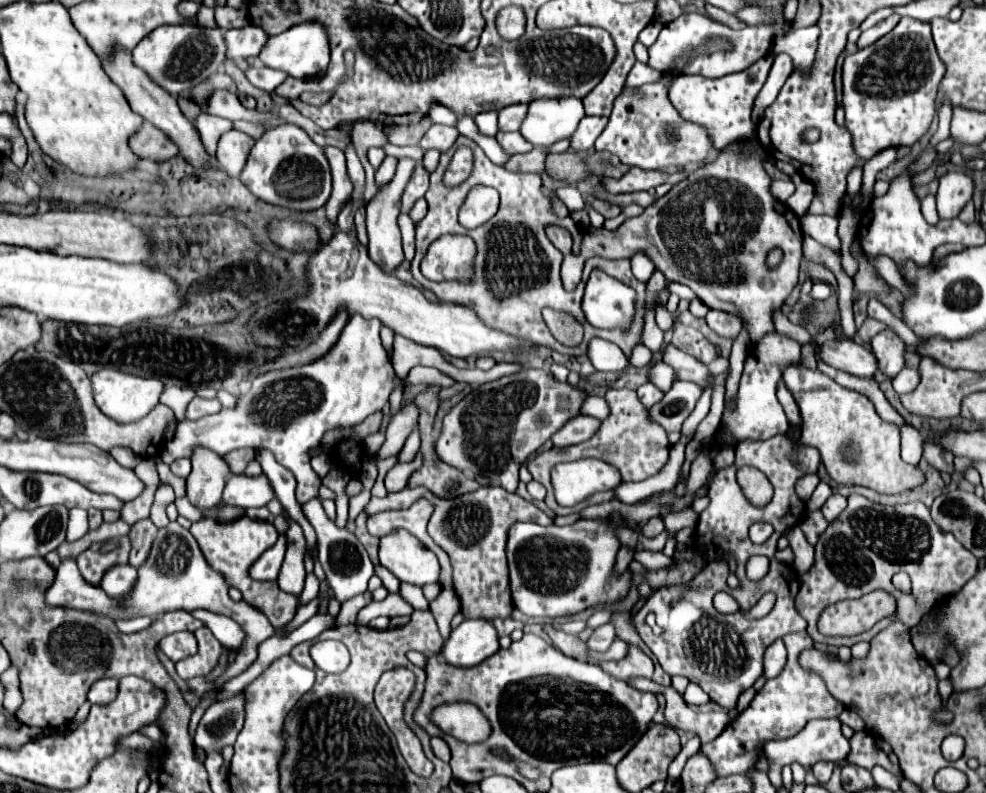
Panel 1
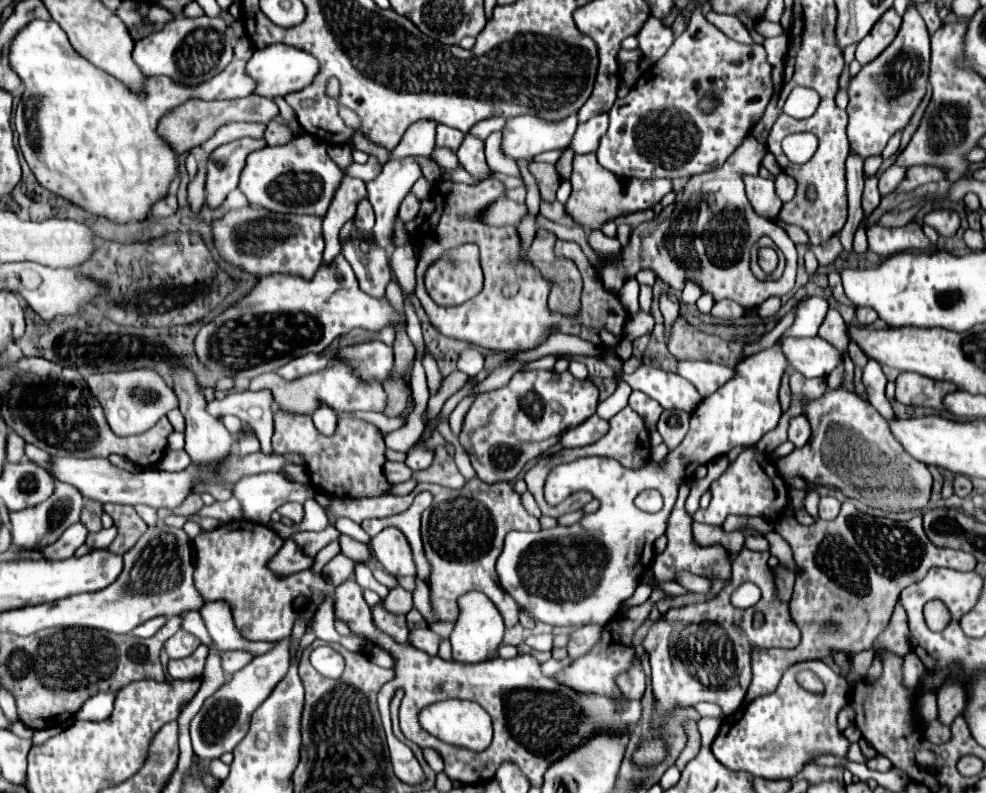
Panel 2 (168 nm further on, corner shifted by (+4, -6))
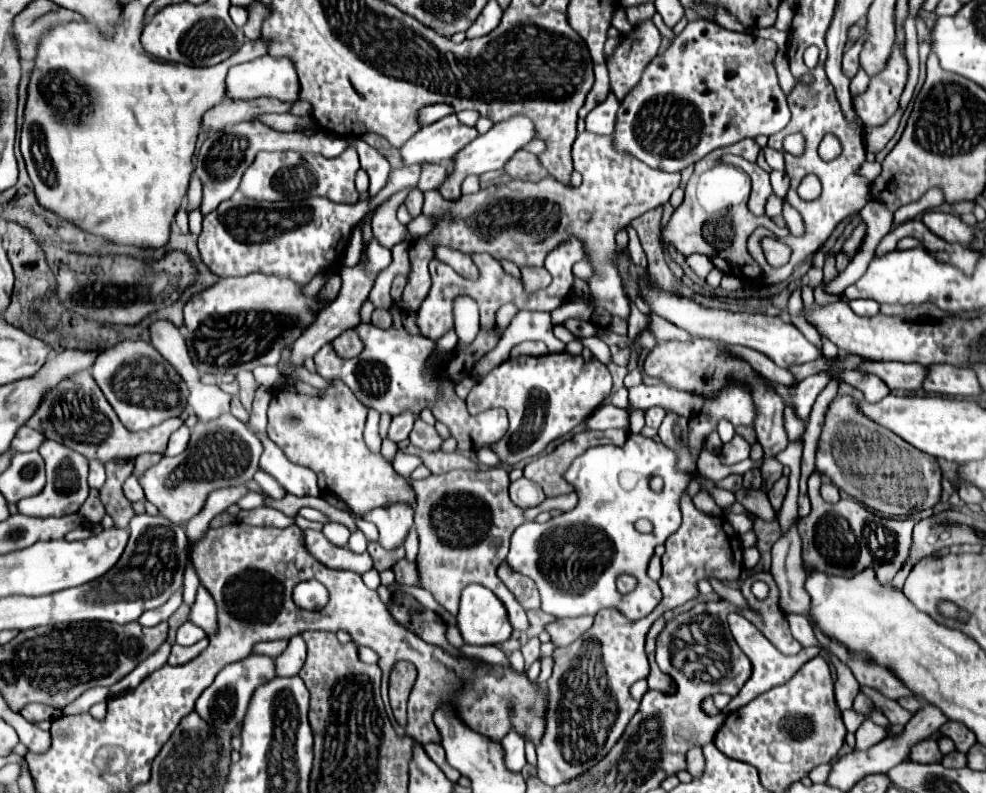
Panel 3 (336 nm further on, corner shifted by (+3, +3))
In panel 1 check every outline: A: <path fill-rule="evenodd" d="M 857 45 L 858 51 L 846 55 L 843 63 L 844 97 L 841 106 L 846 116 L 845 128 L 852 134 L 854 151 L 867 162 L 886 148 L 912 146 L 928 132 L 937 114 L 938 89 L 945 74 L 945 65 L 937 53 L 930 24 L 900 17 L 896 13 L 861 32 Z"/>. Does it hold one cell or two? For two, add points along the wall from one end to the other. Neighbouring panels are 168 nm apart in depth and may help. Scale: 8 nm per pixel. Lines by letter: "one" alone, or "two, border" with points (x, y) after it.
A: two, border (901, 17), (887, 33), (879, 37), (872, 44), (859, 48)

